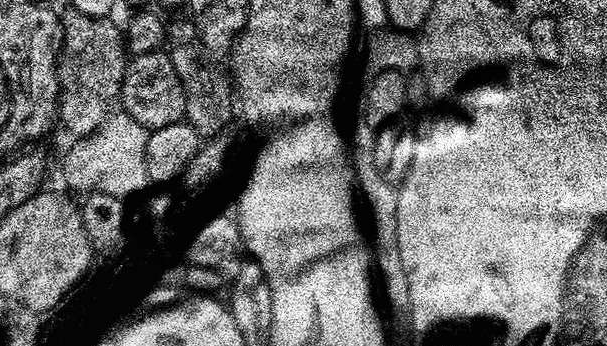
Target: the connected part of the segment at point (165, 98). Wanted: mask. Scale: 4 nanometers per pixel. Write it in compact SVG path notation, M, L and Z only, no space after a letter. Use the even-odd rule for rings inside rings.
M168 52L144 53L133 57L125 71L125 82L121 84L120 104L125 104L124 112L142 125L156 131L169 131L186 120L185 92L179 75L171 63Z

